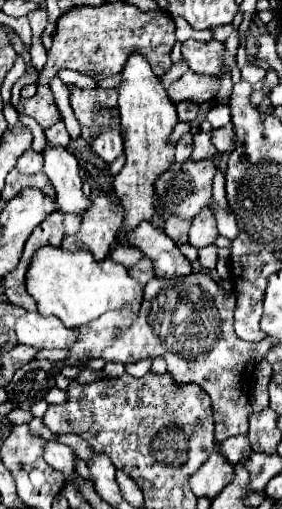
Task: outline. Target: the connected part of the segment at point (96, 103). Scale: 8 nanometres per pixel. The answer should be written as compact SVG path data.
M67 85L69 101L75 117L81 123L81 135L91 143L97 127L93 125L93 113L101 107L117 107L117 87L115 89L79 89L77 85Z

